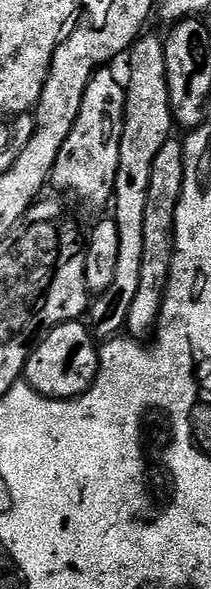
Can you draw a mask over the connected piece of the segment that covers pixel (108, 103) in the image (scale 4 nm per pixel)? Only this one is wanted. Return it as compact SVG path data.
M100 70L93 74L89 86L85 86L85 98L81 98L81 114L77 114L77 122L73 122L73 130L69 138L65 138L65 146L57 154L55 168L51 171L50 183L56 184L63 192L72 192L80 196L87 204L95 208L103 208L112 203L115 194L115 179L117 178L117 166L121 154L121 130L123 129L123 115L125 114L125 102L127 101L127 89L124 81L119 80L111 70Z

